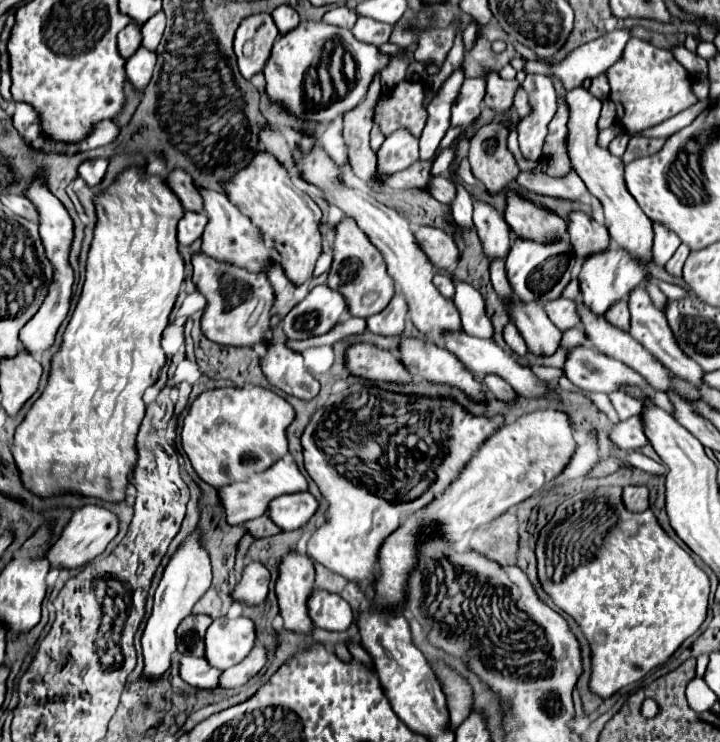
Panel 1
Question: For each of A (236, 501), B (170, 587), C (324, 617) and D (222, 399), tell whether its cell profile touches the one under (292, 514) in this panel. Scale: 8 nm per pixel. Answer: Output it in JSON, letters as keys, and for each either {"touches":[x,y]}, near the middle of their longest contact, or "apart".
{"A":{"touches":[281,495]},"B":"apart","C":"apart","D":"apart"}

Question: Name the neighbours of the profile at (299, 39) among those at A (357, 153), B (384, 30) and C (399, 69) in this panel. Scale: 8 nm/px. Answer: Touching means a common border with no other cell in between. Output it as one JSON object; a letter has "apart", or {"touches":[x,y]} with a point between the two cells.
{"A":{"touches":[365,95]},"B":{"touches":[362,41]},"C":{"touches":[387,65]}}

